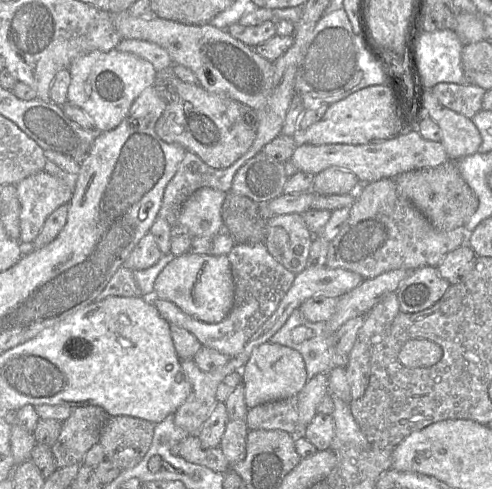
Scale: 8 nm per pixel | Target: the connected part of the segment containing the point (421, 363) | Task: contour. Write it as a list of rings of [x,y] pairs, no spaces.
[[[411,339],[402,346],[398,359],[408,368],[426,368],[435,365],[442,358],[442,348],[427,339]]]

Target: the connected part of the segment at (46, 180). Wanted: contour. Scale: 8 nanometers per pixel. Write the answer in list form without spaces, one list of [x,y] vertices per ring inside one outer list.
[[[42,170],[16,185],[20,202],[20,242],[32,242],[48,216],[59,206],[68,204],[72,189],[60,178]]]

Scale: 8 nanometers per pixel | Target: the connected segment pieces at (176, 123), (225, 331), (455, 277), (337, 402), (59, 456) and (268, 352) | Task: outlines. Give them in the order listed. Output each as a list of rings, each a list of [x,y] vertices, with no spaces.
[[[172,66],[156,73],[154,86],[167,103],[155,125],[157,135],[164,142],[181,145],[215,169],[230,167],[254,142],[257,117],[249,106],[223,94],[208,92],[199,84],[183,82],[174,74]]]
[[[236,243],[227,255],[235,285],[234,305],[225,319],[216,324],[199,321],[184,313],[173,302],[155,298],[154,305],[170,324],[192,333],[202,346],[214,349],[229,358],[239,355],[249,339],[275,312],[292,286],[296,275],[280,264],[267,250],[265,243]]]
[[[465,243],[447,253],[438,264],[437,271],[450,285],[458,284],[470,274],[476,257],[471,247]]]
[[[334,395],[331,397],[334,402],[334,410],[331,415],[335,422],[335,435],[329,450],[334,452],[344,445],[355,445],[361,449],[370,447],[351,413],[349,404]]]
[[[100,406],[73,408],[70,416],[62,422],[61,432],[51,447],[57,468],[82,464],[88,450],[99,442],[109,418]]]
[[[271,342],[256,347],[241,371],[244,400],[248,409],[297,396],[308,381],[302,355],[295,349]]]

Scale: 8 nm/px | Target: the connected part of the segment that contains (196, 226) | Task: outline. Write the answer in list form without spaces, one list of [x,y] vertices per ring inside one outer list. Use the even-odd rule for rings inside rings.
[[[209,187],[197,190],[183,203],[177,225],[187,228],[194,237],[214,238],[219,235],[224,227],[221,211],[226,194]]]

